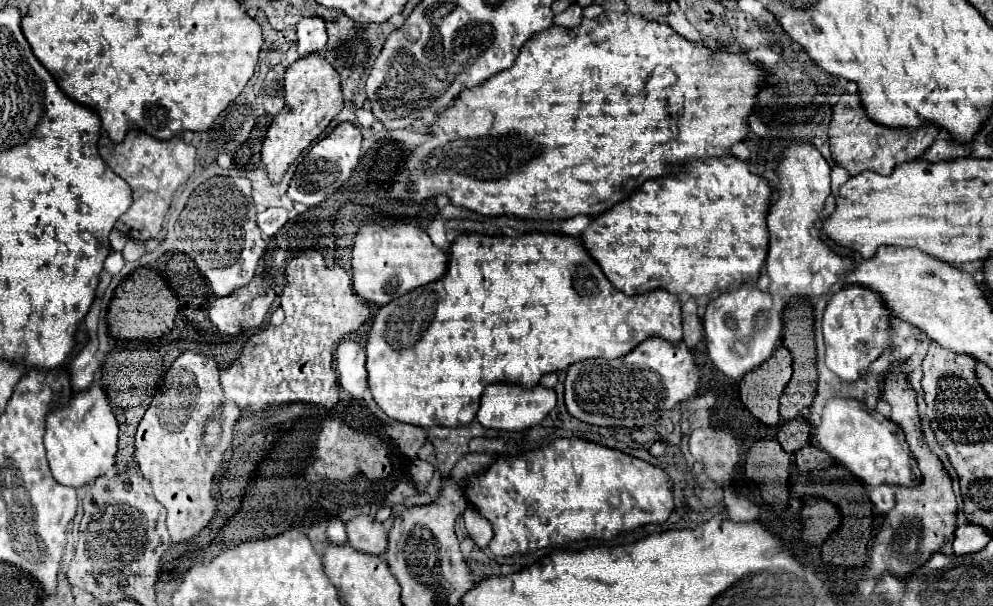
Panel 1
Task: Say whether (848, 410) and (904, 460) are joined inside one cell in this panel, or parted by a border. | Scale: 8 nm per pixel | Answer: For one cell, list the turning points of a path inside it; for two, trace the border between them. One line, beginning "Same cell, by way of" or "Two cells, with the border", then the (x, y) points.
Same cell, by way of (882, 433)

